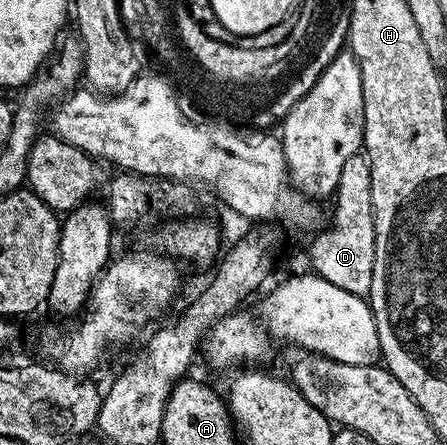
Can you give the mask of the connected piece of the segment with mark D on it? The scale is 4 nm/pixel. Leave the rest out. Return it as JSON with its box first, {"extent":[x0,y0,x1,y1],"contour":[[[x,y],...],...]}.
{"extent":[307,153,375,297],"contour":[[[362,153],[347,158],[346,165],[339,176],[335,201],[337,205],[333,208],[333,225],[326,232],[321,232],[313,240],[313,245],[307,248],[307,255],[312,271],[339,286],[348,293],[368,297],[371,290],[371,274],[375,266],[375,222],[373,221],[373,207],[371,206],[369,163]]]}

